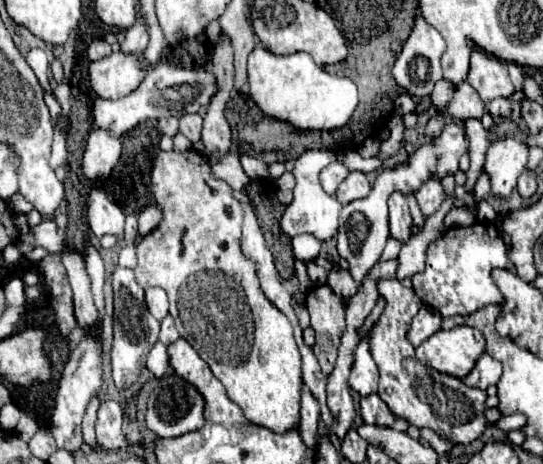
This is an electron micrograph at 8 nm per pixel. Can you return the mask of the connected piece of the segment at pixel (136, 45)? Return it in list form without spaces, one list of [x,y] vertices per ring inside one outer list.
[[[137,16],[137,24],[125,32],[125,40],[121,42],[121,52],[129,56],[141,56],[147,48],[147,42],[149,42],[147,28],[141,22],[141,16]]]

